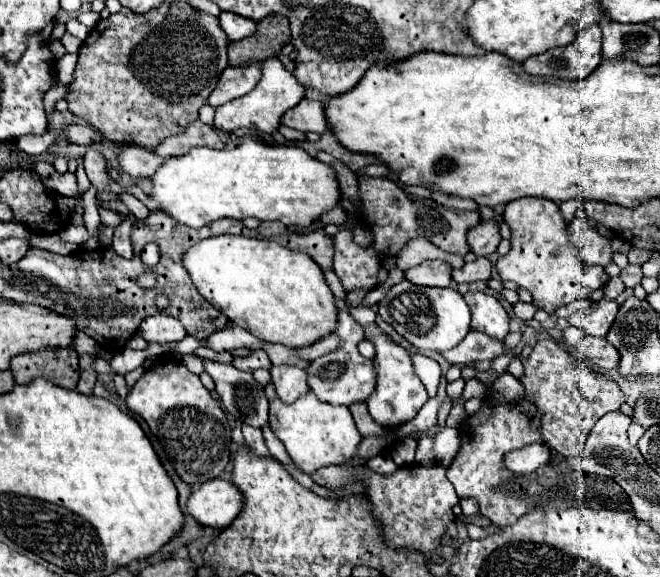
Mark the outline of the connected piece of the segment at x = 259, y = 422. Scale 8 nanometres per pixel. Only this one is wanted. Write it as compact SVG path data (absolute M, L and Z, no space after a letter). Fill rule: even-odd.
M201 358L205 372L213 378L215 390L229 414L237 420L263 428L267 424L267 398L263 386L251 372L237 370L233 364Z

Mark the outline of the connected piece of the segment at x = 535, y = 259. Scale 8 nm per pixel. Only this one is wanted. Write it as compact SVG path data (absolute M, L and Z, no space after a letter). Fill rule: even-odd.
M519 198L505 206L503 220L511 228L511 252L497 260L497 272L503 282L513 282L519 288L527 288L535 306L553 314L559 306L567 306L577 298L587 298L599 290L609 278L599 266L585 266L573 254L567 224L559 212L559 206L545 198Z

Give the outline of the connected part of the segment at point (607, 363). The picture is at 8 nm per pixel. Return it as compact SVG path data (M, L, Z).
M583 336L583 340L579 342L577 350L591 360L595 366L603 368L603 370L615 370L617 368L617 360L619 360L619 352L617 348L613 348L613 344L609 344L605 338L593 338L593 336Z

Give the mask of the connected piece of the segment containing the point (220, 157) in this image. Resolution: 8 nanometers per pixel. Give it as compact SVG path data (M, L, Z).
M253 138L243 140L243 144L231 150L191 148L183 156L169 156L149 180L149 200L157 204L157 210L167 212L173 220L189 228L201 228L221 218L281 220L285 226L309 226L325 210L339 202L339 184L329 164L319 162L299 146L267 146Z

